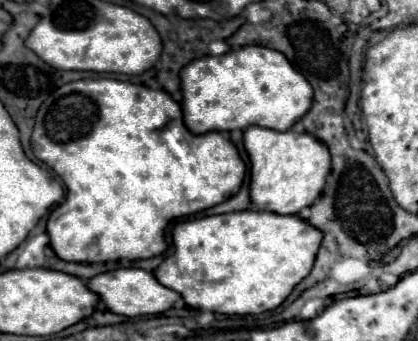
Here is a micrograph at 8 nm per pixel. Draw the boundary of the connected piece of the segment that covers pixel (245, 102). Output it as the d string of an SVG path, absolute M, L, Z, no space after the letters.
M243 46L223 56L193 60L181 70L181 88L185 124L195 134L245 130L249 126L285 132L313 104L313 88L307 78L289 64L285 54L265 46Z

